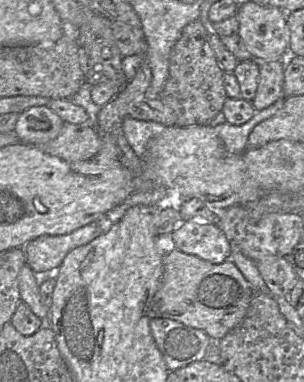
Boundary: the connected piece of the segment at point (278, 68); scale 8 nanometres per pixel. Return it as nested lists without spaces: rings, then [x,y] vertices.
[[[285,60],[263,61],[260,63],[258,89],[252,104],[256,111],[265,109],[284,98],[283,84]]]

